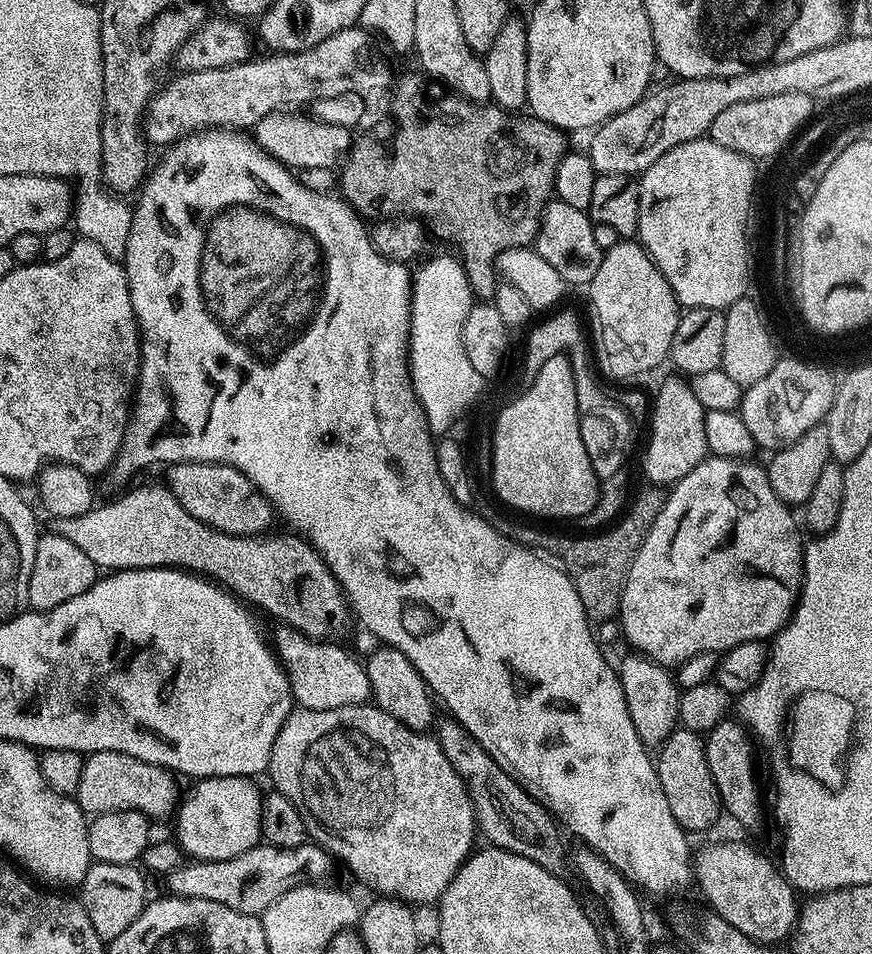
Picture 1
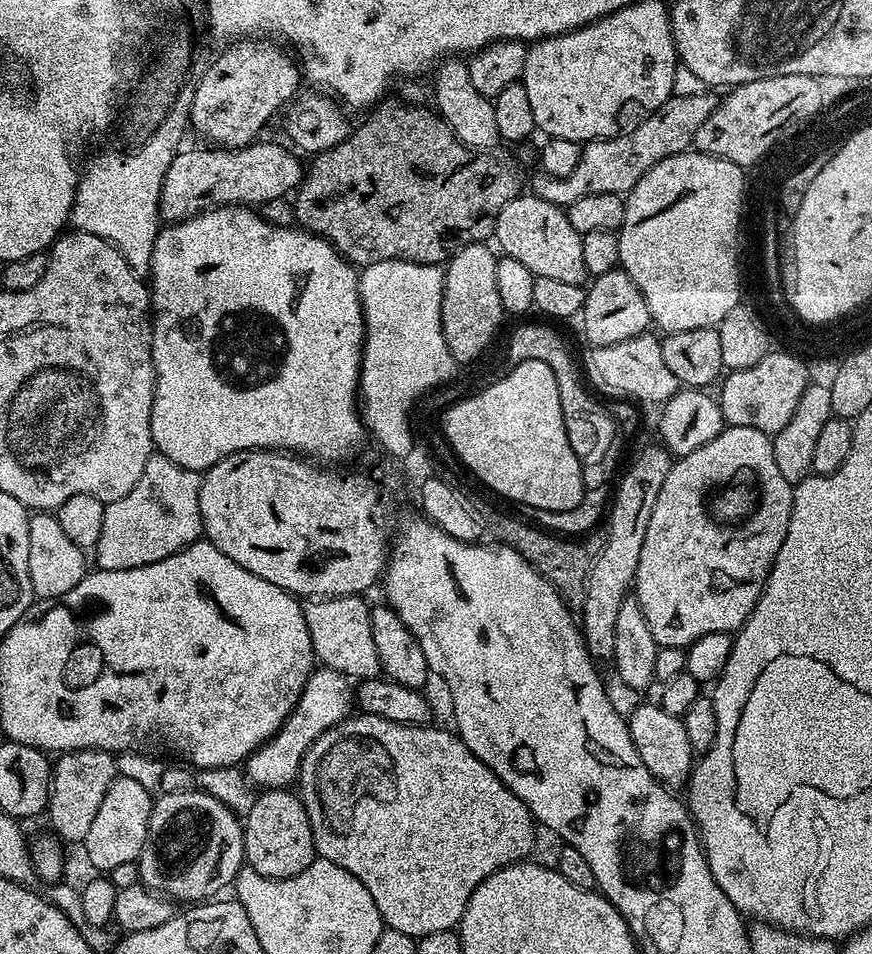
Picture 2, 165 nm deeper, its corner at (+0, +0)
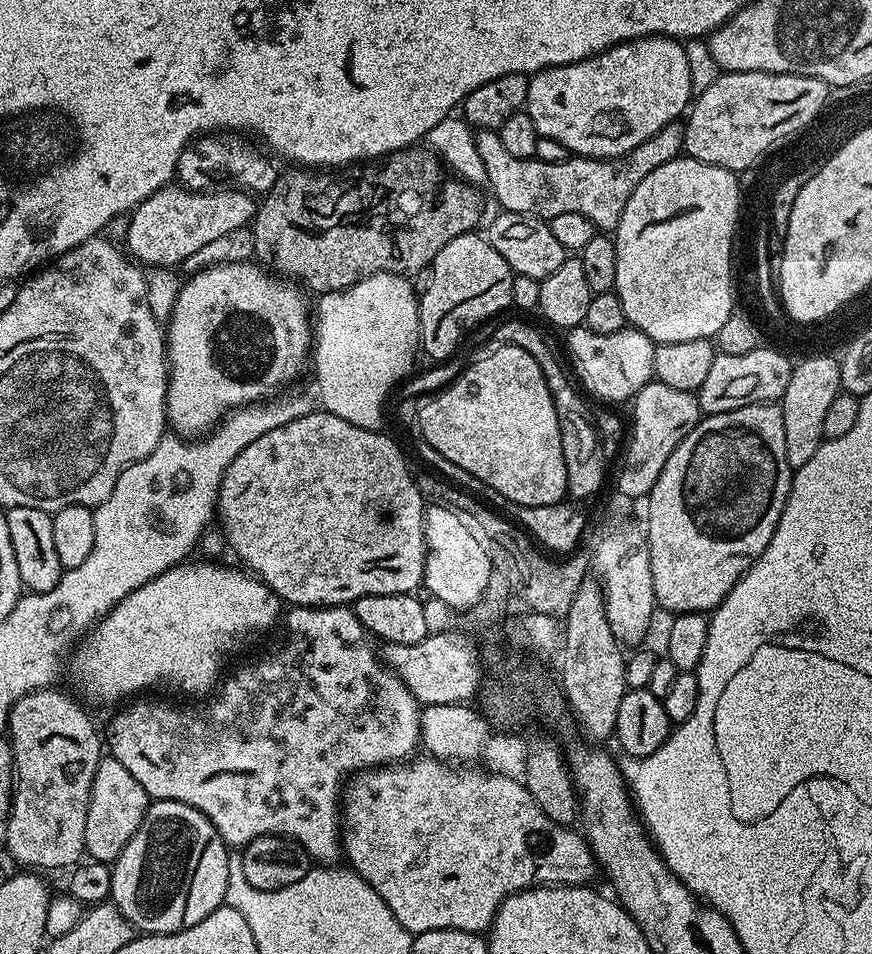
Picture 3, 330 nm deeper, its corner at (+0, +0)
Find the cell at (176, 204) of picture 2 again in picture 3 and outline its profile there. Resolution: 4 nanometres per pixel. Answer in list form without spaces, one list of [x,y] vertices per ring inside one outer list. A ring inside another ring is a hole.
[[[183,186],[160,188],[132,209],[127,219],[127,255],[149,269],[175,269],[202,246],[209,245],[214,238],[249,227],[257,207],[257,201],[249,193],[239,190],[189,192]]]

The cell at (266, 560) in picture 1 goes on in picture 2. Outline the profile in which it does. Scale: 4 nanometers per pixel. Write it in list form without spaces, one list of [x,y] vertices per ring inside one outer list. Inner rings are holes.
[[[330,596],[327,598],[312,598],[303,605],[306,626],[312,643],[312,655],[323,667],[333,668],[343,676],[355,678],[357,681],[374,680],[381,675],[378,652],[374,650],[374,634],[372,633],[372,618],[370,604],[359,596]]]

